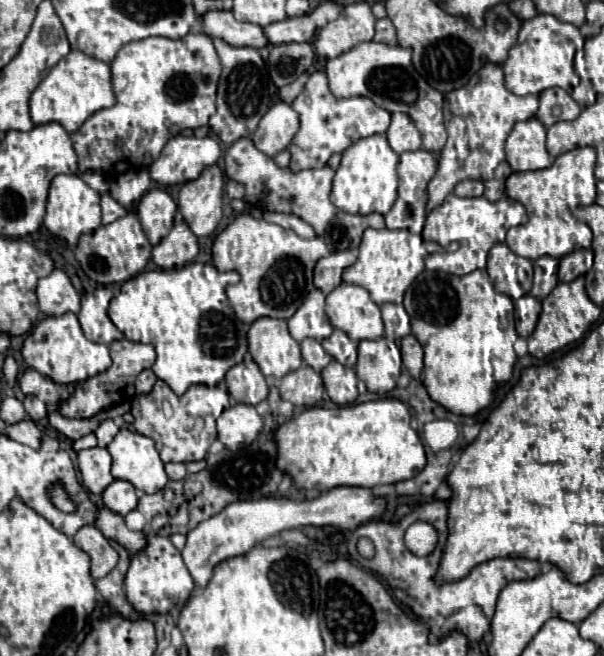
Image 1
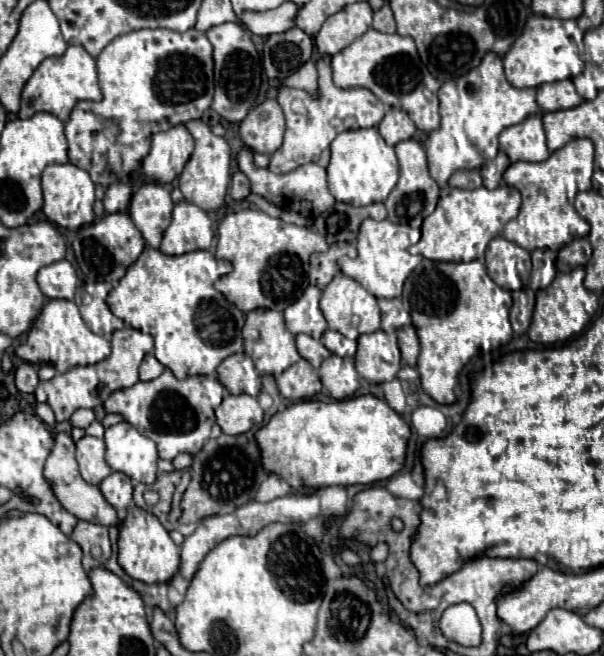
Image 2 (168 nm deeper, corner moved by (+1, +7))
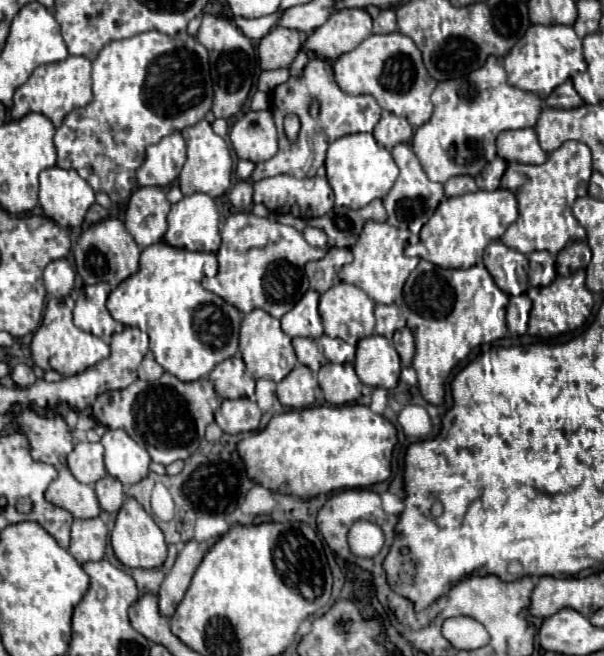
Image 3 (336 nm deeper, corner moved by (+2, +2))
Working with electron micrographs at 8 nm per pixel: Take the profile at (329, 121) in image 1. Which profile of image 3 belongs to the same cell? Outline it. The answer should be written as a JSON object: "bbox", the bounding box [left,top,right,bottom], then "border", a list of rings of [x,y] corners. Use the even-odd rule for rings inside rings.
{"bbox":[251,59,381,181],"border":[[[311,59],[299,81],[295,77],[291,77],[287,83],[275,87],[271,93],[271,111],[273,111],[273,119],[275,119],[275,125],[279,131],[279,151],[273,159],[257,163],[257,167],[251,175],[253,181],[265,179],[265,177],[275,177],[281,173],[287,173],[293,177],[313,177],[317,173],[317,169],[325,163],[325,151],[331,141],[335,141],[343,135],[349,135],[349,133],[361,133],[361,131],[371,133],[381,117],[381,107],[377,105],[377,101],[371,95],[347,95],[337,87],[333,73],[331,73],[331,63],[325,59]],[[313,97],[321,105],[317,119],[313,119],[307,111],[309,101]],[[287,115],[297,115],[301,121],[297,141],[289,141],[283,131],[283,119]]]}

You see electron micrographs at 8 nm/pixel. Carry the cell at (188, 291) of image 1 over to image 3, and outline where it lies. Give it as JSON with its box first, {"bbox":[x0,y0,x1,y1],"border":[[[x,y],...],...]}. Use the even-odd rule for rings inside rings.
{"bbox":[107,241,241,381],"border":[[[161,241],[143,249],[139,271],[111,291],[107,309],[115,321],[138,327],[149,335],[155,361],[167,373],[181,381],[197,381],[239,349],[241,313],[201,285],[205,277],[217,273],[215,253],[175,249]]]}

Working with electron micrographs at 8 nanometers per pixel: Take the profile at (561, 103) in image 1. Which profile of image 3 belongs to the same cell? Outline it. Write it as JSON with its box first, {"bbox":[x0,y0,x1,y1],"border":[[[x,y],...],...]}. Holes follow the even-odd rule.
{"bbox":[545,81,583,109],"border":[[[565,81],[557,89],[553,89],[553,93],[545,99],[547,107],[559,107],[559,109],[573,109],[573,107],[579,107],[581,103],[583,99],[577,95],[571,81]]]}

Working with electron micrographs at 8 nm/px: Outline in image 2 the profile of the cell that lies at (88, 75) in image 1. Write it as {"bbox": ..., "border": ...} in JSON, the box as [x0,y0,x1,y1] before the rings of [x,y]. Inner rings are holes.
{"bbox":[18,46,102,122],"border":[[[68,46],[68,50],[62,56],[46,58],[28,78],[22,90],[22,102],[20,102],[18,116],[28,118],[34,112],[50,112],[60,122],[66,122],[76,102],[82,102],[82,100],[102,100],[100,86],[98,86],[98,74],[96,74],[96,60],[88,56],[84,48]]]}

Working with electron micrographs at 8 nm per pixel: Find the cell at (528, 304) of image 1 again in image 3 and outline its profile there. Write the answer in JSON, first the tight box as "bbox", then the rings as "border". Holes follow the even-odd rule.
{"bbox":[507,293,531,337],"border":[[[526,293],[510,297],[507,307],[507,327],[513,337],[519,337],[527,332],[531,307],[531,300]]]}

